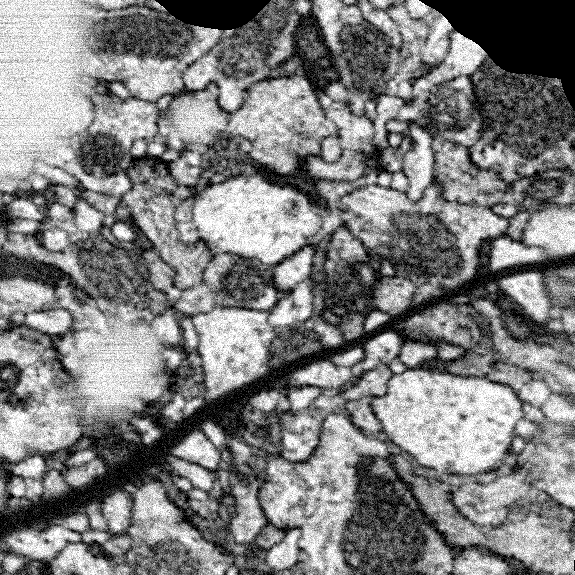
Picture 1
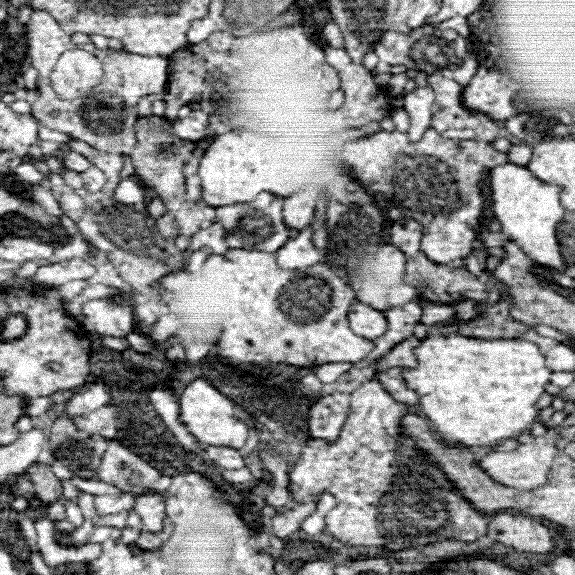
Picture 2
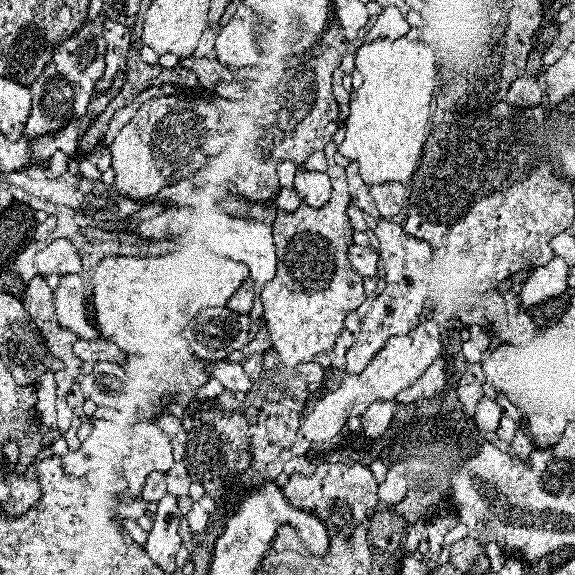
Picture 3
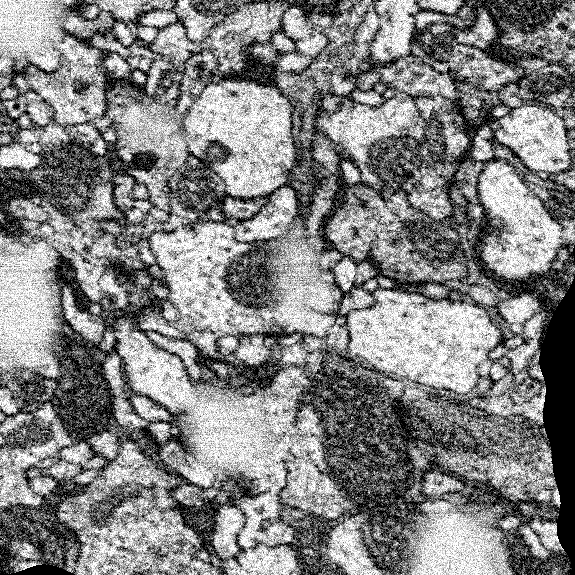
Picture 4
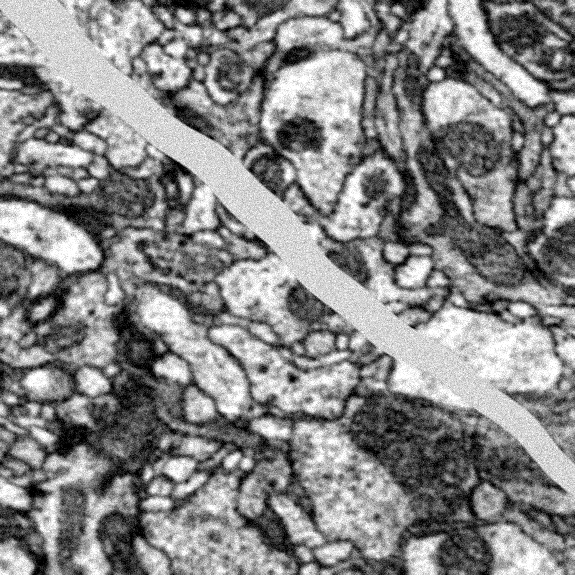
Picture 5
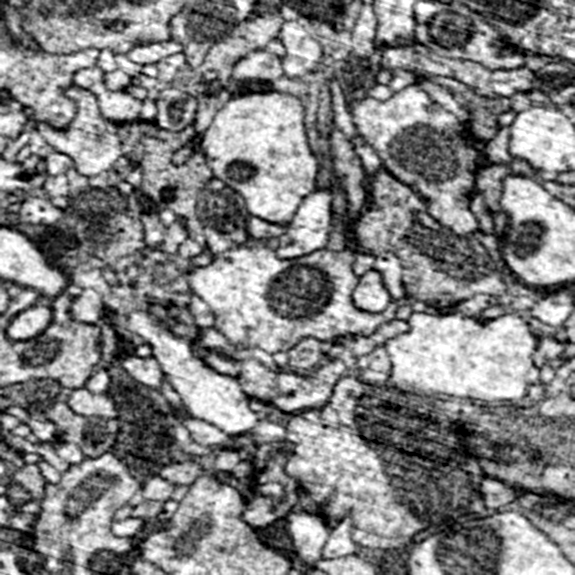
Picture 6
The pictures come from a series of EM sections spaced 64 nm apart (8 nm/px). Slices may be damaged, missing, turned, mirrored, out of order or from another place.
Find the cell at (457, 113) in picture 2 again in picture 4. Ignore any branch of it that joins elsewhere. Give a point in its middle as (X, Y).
(410, 76)

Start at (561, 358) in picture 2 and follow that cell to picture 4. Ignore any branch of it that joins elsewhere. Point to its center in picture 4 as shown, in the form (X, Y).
(519, 310)

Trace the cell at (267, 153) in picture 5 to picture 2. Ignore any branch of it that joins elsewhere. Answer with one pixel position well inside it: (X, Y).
(260, 225)

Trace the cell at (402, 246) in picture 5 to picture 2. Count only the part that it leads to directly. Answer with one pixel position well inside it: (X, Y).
(391, 263)

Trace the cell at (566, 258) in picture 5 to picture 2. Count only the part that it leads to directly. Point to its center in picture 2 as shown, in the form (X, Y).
(528, 209)

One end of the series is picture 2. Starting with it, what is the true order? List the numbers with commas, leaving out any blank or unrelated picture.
2, 1, 4, 6, 3, 5

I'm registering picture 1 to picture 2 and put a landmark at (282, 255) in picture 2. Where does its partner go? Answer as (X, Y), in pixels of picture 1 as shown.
(275, 312)

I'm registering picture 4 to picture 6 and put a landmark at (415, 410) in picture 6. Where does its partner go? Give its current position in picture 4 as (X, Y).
(363, 384)

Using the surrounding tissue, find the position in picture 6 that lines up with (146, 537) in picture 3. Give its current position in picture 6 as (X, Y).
(9, 159)

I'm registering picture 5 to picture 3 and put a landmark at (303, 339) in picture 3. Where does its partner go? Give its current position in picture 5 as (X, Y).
(240, 288)

